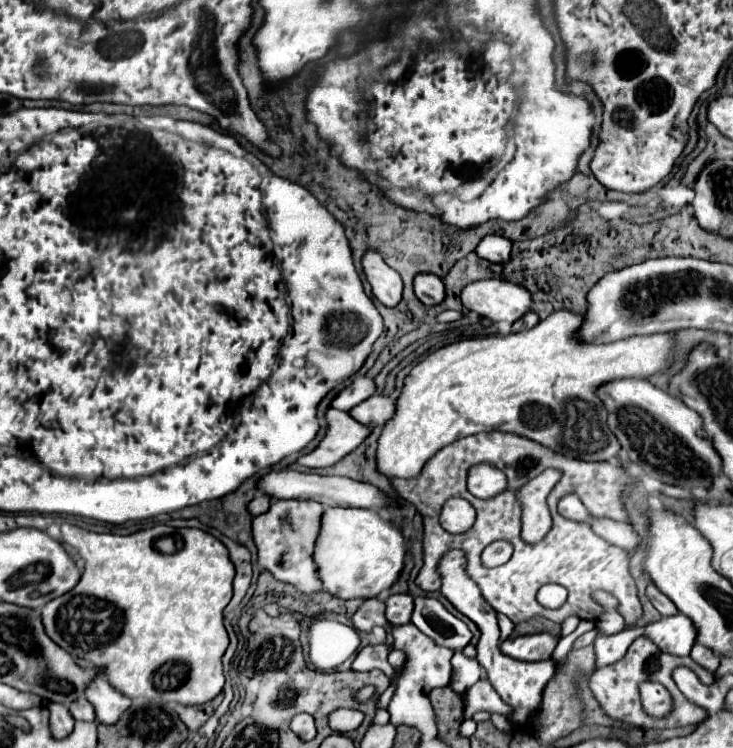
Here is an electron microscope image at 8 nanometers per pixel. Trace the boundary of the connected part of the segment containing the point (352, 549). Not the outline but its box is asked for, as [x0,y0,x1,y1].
[315,508,405,598]

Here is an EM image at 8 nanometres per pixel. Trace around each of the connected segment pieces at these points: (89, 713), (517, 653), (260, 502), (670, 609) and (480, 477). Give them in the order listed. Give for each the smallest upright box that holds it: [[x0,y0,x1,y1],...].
[[69,698,95,722],[501,634,557,662],[247,492,271,516],[647,584,677,616],[467,463,505,499]]

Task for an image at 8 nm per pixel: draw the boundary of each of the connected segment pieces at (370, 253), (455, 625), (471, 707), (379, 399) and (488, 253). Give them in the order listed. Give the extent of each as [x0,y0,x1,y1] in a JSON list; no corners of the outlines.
[[361,250,403,306],[411,596,473,652],[465,678,511,718],[349,394,395,428],[475,236,511,262]]

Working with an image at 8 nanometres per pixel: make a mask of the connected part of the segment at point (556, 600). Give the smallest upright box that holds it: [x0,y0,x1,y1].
[537,584,568,609]

